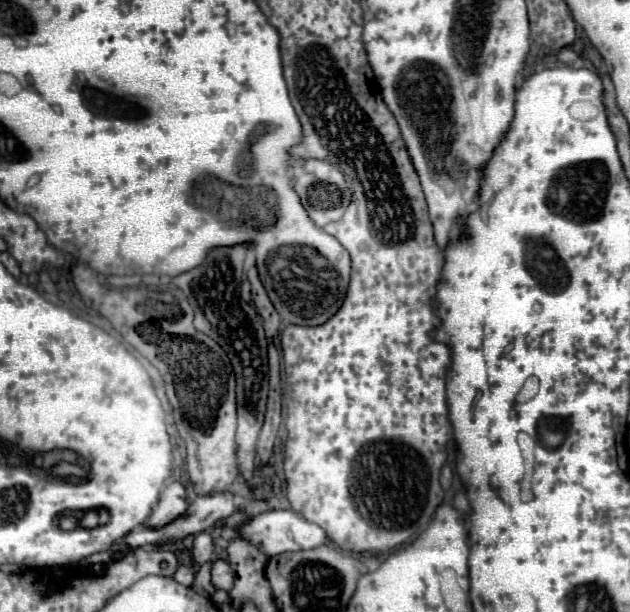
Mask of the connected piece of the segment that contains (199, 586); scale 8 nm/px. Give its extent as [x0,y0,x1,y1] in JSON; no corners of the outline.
[194,562,214,596]

